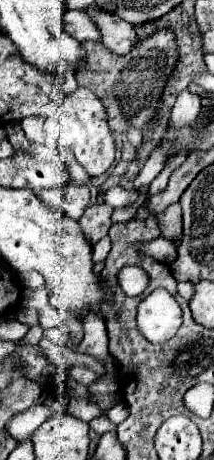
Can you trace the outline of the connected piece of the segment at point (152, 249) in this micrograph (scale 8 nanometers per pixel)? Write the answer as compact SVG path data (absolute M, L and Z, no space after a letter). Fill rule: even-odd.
M162 237L146 241L146 243L138 243L136 249L142 251L144 255L154 257L160 263L166 263L166 265L170 265L176 259L176 245L168 239L162 239Z

